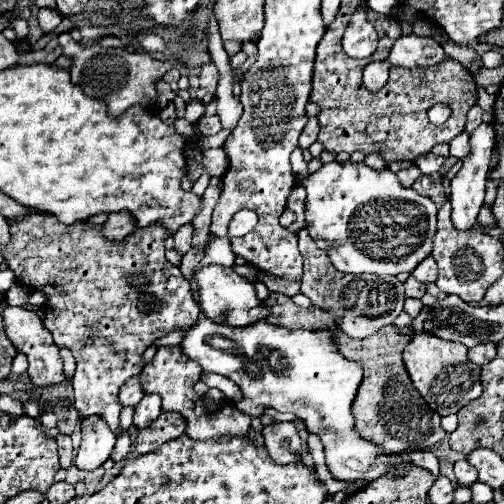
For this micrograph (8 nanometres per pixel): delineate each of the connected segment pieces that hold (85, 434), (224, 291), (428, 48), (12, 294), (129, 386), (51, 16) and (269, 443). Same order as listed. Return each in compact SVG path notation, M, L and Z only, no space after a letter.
M98 414L82 420L82 444L76 456L76 466L80 470L94 470L102 466L114 448L116 436L108 428L106 420Z
M204 266L194 270L194 282L198 284L200 294L200 308L206 318L214 320L216 324L228 326L250 326L270 314L270 311L256 298L252 282L238 276L232 268L226 266Z
M402 36L390 50L388 62L402 68L418 68L418 66L434 66L446 58L442 46L434 38L420 36Z
M14 283L12 287L5 293L7 303L10 306L26 306L31 292L23 286Z
M140 376L126 380L126 384L122 384L120 394L118 394L122 406L136 406L142 400L142 396L144 396L144 392L142 392L142 384L140 384Z
M40 8L40 10L38 10L38 22L40 22L42 32L52 32L52 30L62 22L62 16L60 16L58 10Z
M274 422L262 430L266 450L276 464L292 464L300 458L300 436L292 422Z

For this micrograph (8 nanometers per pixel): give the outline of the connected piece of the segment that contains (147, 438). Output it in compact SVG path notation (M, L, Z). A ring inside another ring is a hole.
M162 412L158 420L154 420L148 428L138 430L136 452L148 454L164 442L180 438L182 434L186 434L186 422L182 420L182 416L178 416L178 412Z

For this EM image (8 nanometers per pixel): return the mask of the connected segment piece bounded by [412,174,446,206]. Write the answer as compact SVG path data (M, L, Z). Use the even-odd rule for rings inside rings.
M420 176L414 186L412 186L418 194L424 194L424 196L430 196L438 206L442 206L446 202L444 198L444 192L442 192L442 184L440 184L440 176Z

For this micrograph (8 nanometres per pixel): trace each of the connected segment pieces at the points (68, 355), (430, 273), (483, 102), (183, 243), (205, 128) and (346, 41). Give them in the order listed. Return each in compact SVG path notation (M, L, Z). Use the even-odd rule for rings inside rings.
M67 348L59 349L59 353L64 361L64 372L68 379L71 379L76 369L76 361L70 350Z
M428 256L426 260L422 260L422 264L418 264L418 268L412 272L412 276L420 282L434 282L436 280L436 260L432 256Z
M477 84L477 101L476 104L484 111L491 112L494 107L496 97L491 96L484 88Z
M192 222L186 224L186 228L178 228L178 232L174 232L174 244L180 254L186 254L192 248L192 236L194 236Z
M202 116L198 120L198 128L202 132L202 136L210 136L210 134L216 134L222 130L220 126L220 118L218 116Z
M358 10L344 32L344 38L342 38L344 52L352 58L368 58L376 50L376 44L378 44L376 30L370 26L364 12Z

